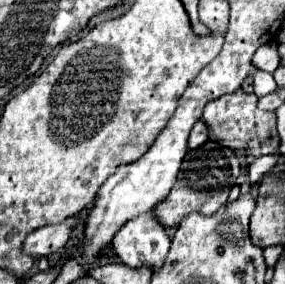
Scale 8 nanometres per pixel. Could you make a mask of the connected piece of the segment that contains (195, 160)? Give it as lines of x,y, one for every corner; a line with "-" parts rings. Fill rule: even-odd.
206,142
200,148
190,150
182,160
182,170
178,172
176,186
172,186
168,198
162,204
158,204
154,210
158,224
164,228
176,228
186,214
192,212
200,212
206,216
214,214
226,202
238,174
240,174
240,162
234,150
218,146
216,142

